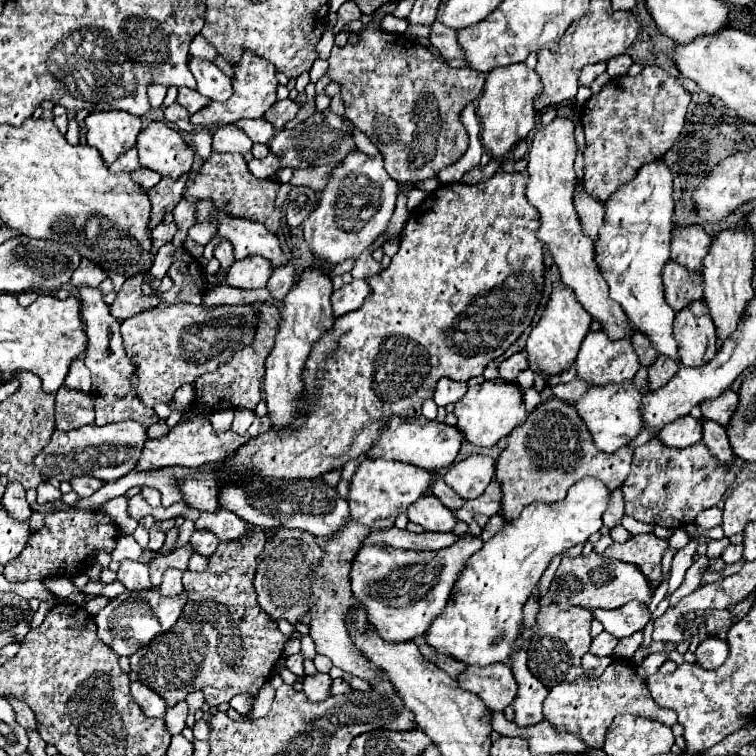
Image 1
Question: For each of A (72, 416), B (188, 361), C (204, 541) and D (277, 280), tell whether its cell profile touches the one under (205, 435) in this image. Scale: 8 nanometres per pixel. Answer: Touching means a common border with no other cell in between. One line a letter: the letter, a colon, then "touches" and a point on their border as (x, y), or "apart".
A: apart
B: apart
C: apart
D: apart

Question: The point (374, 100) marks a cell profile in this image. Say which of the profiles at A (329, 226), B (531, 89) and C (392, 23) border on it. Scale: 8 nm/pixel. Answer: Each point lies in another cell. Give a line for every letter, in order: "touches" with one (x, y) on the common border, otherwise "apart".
A: touches (389, 174)
B: touches (483, 88)
C: touches (392, 32)

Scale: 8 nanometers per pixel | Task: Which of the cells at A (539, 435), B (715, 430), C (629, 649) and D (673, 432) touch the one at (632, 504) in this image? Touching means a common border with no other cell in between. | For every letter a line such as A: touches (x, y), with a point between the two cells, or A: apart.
A: touches (630, 467)
B: touches (715, 456)
C: apart
D: touches (673, 446)

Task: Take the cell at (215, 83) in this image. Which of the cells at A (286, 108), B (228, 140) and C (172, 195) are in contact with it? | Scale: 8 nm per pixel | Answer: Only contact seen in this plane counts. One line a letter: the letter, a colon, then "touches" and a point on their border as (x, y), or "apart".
A: apart
B: apart
C: apart

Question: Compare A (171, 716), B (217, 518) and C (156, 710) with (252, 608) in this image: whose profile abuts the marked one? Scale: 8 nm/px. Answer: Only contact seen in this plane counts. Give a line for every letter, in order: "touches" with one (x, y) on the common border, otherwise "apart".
A: touches (176, 703)
B: touches (237, 537)
C: touches (154, 691)

